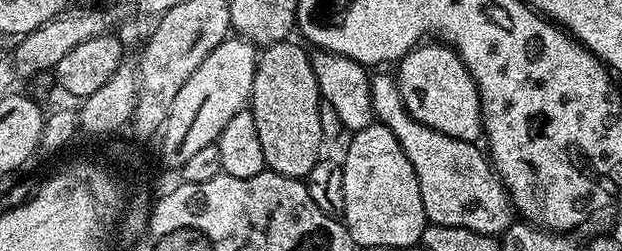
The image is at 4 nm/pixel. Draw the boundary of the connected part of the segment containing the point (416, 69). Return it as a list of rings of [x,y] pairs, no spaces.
[[[420,43],[402,54],[400,61],[403,62],[399,65],[397,80],[401,99],[413,119],[453,139],[475,143],[483,137],[483,112],[477,83],[450,45]]]

